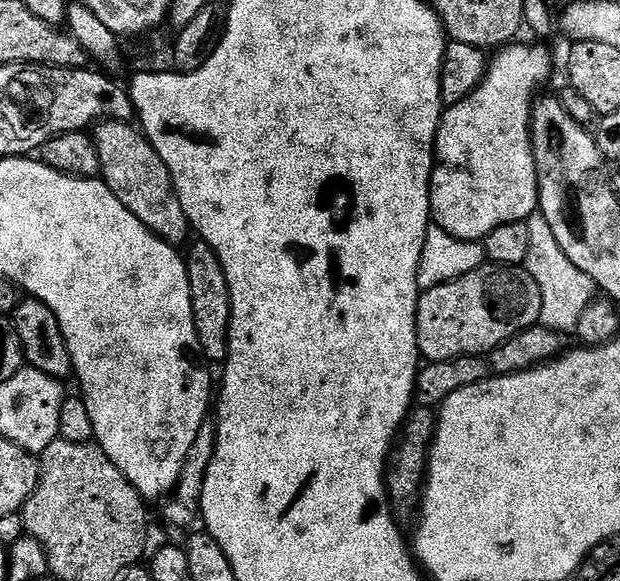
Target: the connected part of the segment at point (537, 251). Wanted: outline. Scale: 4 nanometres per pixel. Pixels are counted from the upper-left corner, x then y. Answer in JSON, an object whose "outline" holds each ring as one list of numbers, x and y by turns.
{"outline":[[536,212,529,217,526,224,530,231,530,245,523,266,535,278,535,282,539,283,540,294,543,296,540,327,550,328,562,334,576,333,583,312,595,299,594,282,563,253,563,248,556,241,550,223,544,215]]}

